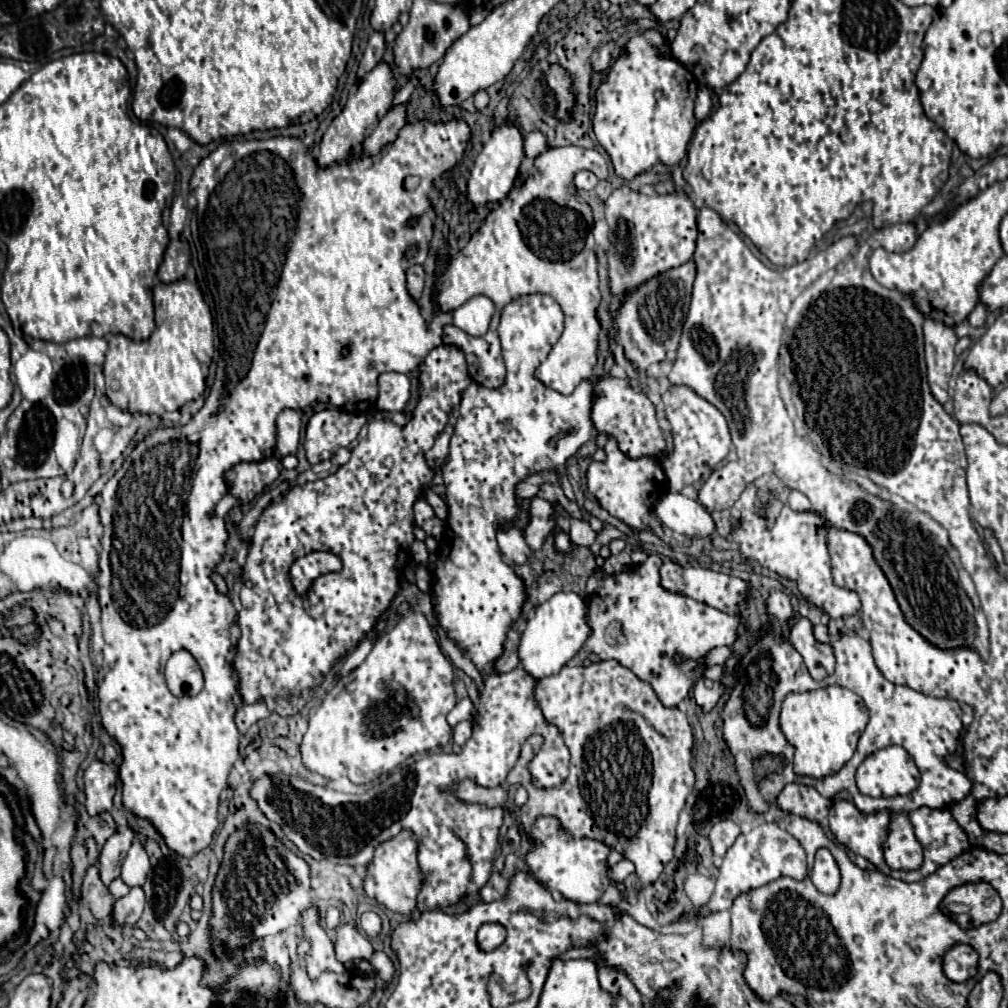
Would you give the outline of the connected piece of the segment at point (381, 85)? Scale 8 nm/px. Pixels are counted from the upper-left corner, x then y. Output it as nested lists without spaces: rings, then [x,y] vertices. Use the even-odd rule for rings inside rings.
[[[380,61],[372,71],[366,73],[366,77],[360,79],[360,83],[350,91],[342,113],[330,123],[328,131],[322,137],[320,153],[318,153],[318,165],[320,167],[328,167],[328,165],[334,165],[336,161],[344,161],[348,157],[350,149],[356,143],[360,145],[364,141],[364,137],[368,137],[376,129],[378,121],[392,107],[394,89],[396,89],[396,79],[392,75],[392,67],[388,63],[384,63],[384,61]]]

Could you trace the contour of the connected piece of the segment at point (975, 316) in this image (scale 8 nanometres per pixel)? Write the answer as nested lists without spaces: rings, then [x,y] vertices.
[[[978,303],[976,309],[968,315],[968,321],[970,321],[972,327],[984,327],[986,319],[988,319],[988,309],[986,309],[984,303]]]

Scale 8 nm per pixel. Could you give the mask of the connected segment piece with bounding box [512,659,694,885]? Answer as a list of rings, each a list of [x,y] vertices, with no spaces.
[[[612,659],[598,661],[588,667],[564,667],[558,675],[538,679],[534,697],[538,699],[538,707],[542,709],[544,719],[556,725],[562,733],[572,759],[568,779],[556,789],[534,787],[526,769],[528,763],[524,763],[524,773],[512,773],[512,781],[520,783],[528,791],[528,801],[520,807],[524,835],[530,837],[536,819],[542,815],[556,817],[560,827],[576,839],[592,837],[610,847],[618,843],[616,851],[624,849],[626,859],[636,865],[638,879],[644,885],[654,883],[664,865],[672,859],[678,813],[694,785],[694,771],[690,767],[692,729],[688,725],[687,716],[678,707],[664,707],[650,685],[644,685],[644,681],[640,681],[630,669]]]

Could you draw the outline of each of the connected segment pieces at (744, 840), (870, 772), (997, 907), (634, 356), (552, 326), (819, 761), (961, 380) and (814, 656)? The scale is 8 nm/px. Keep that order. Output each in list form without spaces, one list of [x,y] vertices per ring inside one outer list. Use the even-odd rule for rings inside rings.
[[[762,823],[762,825],[754,827],[750,833],[738,835],[734,845],[726,851],[724,861],[718,867],[716,889],[714,889],[710,901],[696,909],[692,919],[700,919],[710,911],[716,913],[716,911],[730,909],[736,895],[746,893],[746,891],[756,889],[756,887],[762,887],[762,885],[770,883],[782,875],[788,875],[794,879],[806,877],[806,853],[802,849],[802,845],[786,829],[782,829],[778,823]]]
[[[896,745],[866,757],[856,773],[858,789],[870,797],[908,795],[918,787],[918,781],[920,773],[912,757]]]
[[[978,881],[978,883],[966,883],[960,887],[954,887],[940,903],[940,911],[944,915],[948,915],[952,921],[956,921],[962,929],[974,929],[982,923],[990,923],[994,921],[1000,911],[1002,911],[1002,899],[996,893],[996,889],[986,883],[986,881]],[[950,903],[962,903],[966,905],[970,911],[968,913],[950,913],[946,907]]]
[[[688,261],[676,269],[670,269],[650,279],[632,295],[624,297],[622,309],[618,309],[618,315],[616,315],[616,327],[618,327],[618,335],[622,341],[626,359],[632,363],[636,371],[646,369],[652,363],[662,363],[666,359],[664,341],[680,339],[680,329],[686,321],[688,307],[690,307],[694,275],[696,275],[696,265],[694,261]]]
[[[532,293],[532,295],[522,295],[510,301],[502,309],[500,325],[498,325],[506,371],[536,371],[536,367],[550,353],[552,345],[558,341],[562,327],[564,327],[562,309],[550,295]]]
[[[836,685],[818,691],[800,693],[800,695],[804,697],[794,697],[794,693],[788,693],[782,701],[782,711],[780,711],[780,715],[786,715],[786,705],[790,705],[790,701],[794,701],[794,705],[800,705],[800,711],[796,711],[798,719],[794,717],[794,713],[786,717],[786,725],[794,727],[794,737],[790,737],[790,733],[784,733],[784,737],[796,747],[794,771],[798,775],[826,777],[830,773],[836,773],[852,757],[858,737],[866,729],[868,709],[866,705],[862,705],[862,699],[856,693]],[[802,699],[808,705],[802,705]],[[794,721],[798,723],[794,725]]]
[[[964,369],[956,377],[952,399],[958,423],[986,425],[990,421],[988,407],[992,401],[992,387],[974,369]]]
[[[798,619],[790,631],[788,641],[792,647],[804,657],[804,663],[810,671],[810,675],[816,681],[822,681],[824,677],[834,673],[834,653],[830,645],[822,645],[812,635],[812,623],[808,619]]]

